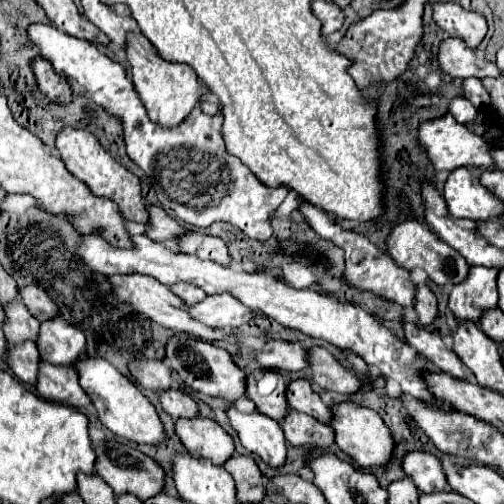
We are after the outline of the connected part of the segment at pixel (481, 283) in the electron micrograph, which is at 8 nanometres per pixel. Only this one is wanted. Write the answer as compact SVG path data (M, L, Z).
M471 267L467 279L453 287L449 295L449 309L457 319L471 319L477 323L483 309L497 307L497 273L499 269L493 267Z

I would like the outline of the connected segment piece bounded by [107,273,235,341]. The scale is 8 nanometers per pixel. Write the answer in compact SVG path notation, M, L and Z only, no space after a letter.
M127 273L127 275L107 275L107 281L111 285L111 293L113 297L117 297L117 301L127 303L135 313L145 315L147 319L155 321L161 327L169 327L175 333L189 333L195 337L201 337L205 341L215 341L215 339L225 339L225 341L235 341L231 335L219 331L219 329L211 329L195 319L191 319L187 315L187 309L183 307L183 301L171 293L171 289L163 283L159 283L157 279L149 277L149 275L141 275L141 273Z

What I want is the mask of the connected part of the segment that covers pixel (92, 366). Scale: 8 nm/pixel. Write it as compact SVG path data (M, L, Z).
M87 357L83 361L77 361L75 369L79 373L81 387L91 397L101 423L109 431L113 431L115 435L119 435L123 439L135 441L135 443L159 445L165 441L165 429L163 429L163 423L161 423L159 413L153 407L153 403L137 389L137 385L131 379L127 379L113 365L109 365L109 361Z

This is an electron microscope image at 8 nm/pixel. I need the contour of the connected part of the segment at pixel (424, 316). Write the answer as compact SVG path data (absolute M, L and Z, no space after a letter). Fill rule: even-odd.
M425 283L415 285L415 289L417 289L417 293L415 293L415 311L417 311L419 323L429 325L437 315L437 299Z

